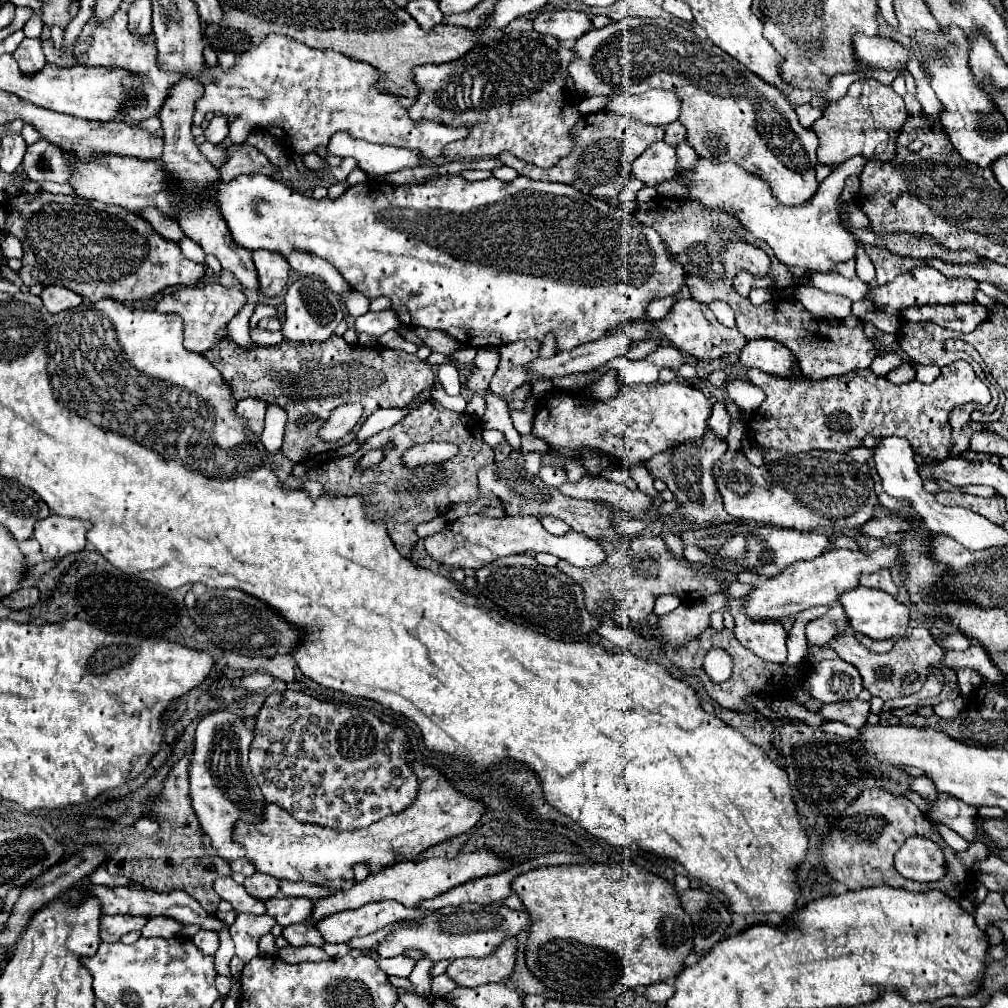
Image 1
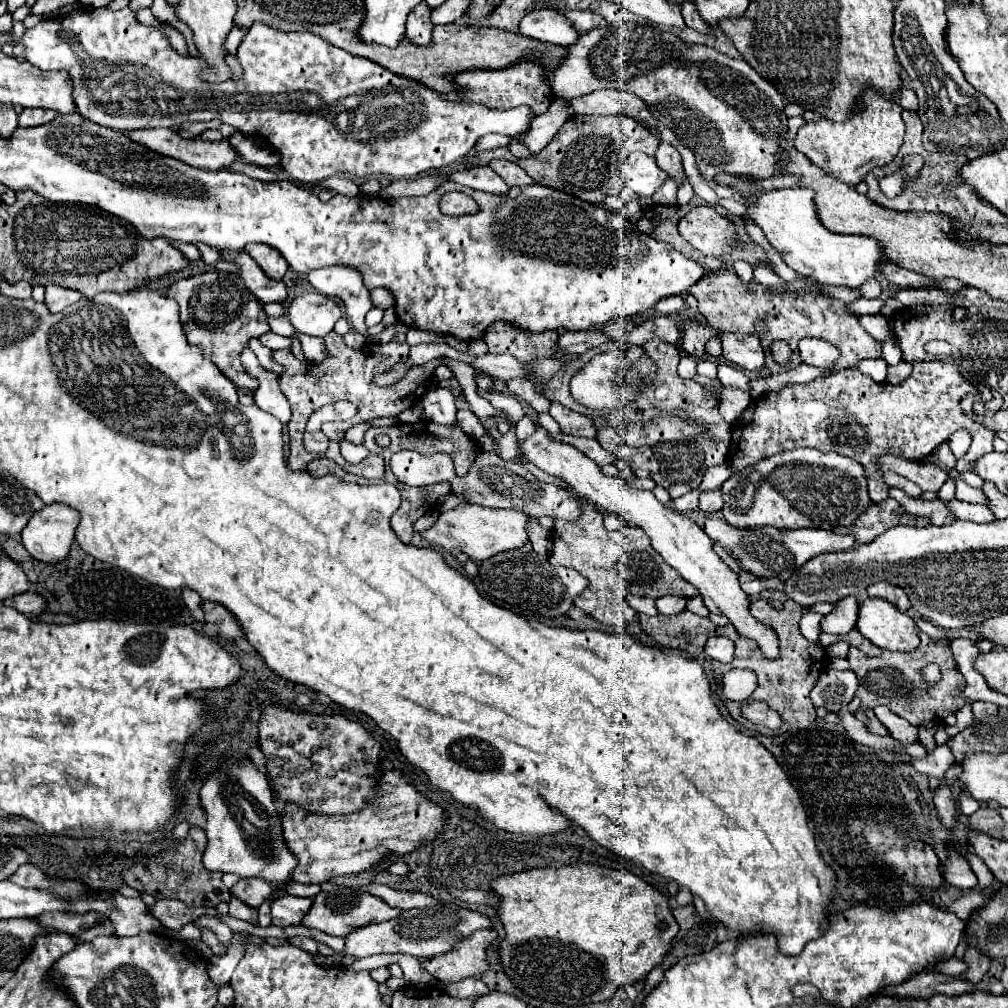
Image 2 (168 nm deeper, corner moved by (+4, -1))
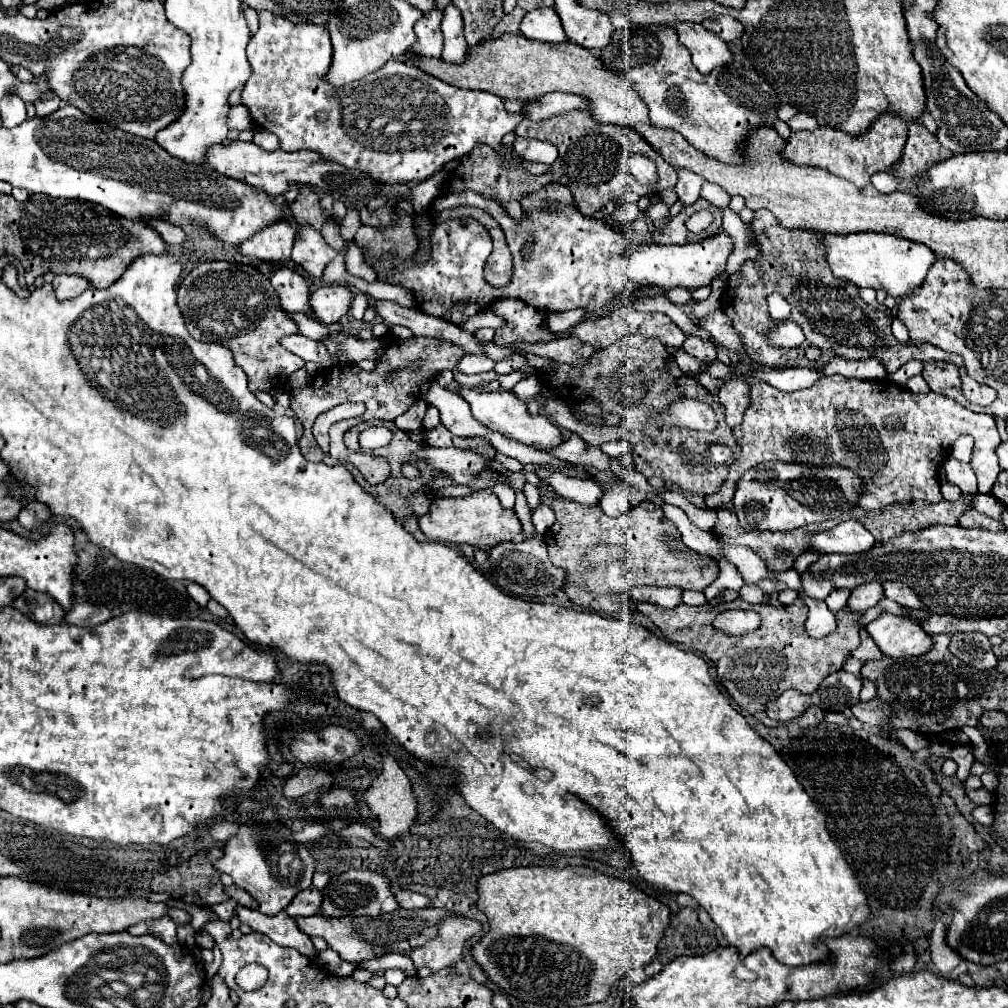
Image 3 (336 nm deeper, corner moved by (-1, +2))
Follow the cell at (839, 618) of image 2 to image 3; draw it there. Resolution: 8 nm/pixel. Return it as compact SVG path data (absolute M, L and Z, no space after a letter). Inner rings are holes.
M866 583L866 585L856 587L850 593L846 609L854 611L854 613L864 613L866 609L874 607L882 597L884 597L884 591L882 591L880 583Z

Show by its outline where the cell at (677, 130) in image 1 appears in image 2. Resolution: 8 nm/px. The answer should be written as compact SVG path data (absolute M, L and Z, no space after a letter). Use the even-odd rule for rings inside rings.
M661 142L661 144L659 144L659 150L657 150L657 154L655 154L655 158L657 158L657 166L659 166L661 170L665 170L669 178L677 180L679 186L687 182L683 164L681 164L681 162L683 162L683 160L681 160L681 154L679 154L671 144Z

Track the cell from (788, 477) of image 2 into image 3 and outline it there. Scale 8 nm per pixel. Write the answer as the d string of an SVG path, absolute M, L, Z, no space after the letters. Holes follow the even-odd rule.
M766 461L746 471L734 493L734 513L740 527L748 531L790 531L808 523L836 519L858 505L862 495L862 481L844 465L808 465L788 461Z

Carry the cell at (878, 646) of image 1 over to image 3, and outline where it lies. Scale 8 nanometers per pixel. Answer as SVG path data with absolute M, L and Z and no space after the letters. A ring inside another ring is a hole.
M860 629L860 647L856 647L852 651L852 655L860 661L868 661L868 659L880 659L882 651L878 649L878 645L874 643L874 639L868 635L866 629Z

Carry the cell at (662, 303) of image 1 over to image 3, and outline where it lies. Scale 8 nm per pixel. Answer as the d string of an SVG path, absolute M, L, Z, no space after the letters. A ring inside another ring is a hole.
M680 287L666 291L666 297L668 297L668 299L670 299L674 305L686 305L686 303L690 303L690 301L692 301L692 297L690 297L690 291L686 291L686 289L680 289Z

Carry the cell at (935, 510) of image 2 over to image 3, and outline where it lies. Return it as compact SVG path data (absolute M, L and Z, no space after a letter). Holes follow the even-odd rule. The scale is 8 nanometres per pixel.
M968 509L968 511L958 519L958 523L960 523L962 527L984 527L984 529L992 529L992 531L1004 529L1004 525L1002 525L1000 521L996 521L996 519L988 517L988 515L982 515L982 513L974 511L974 509Z

